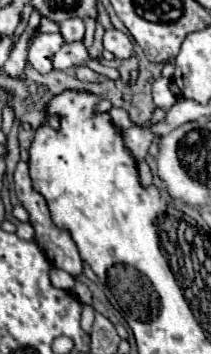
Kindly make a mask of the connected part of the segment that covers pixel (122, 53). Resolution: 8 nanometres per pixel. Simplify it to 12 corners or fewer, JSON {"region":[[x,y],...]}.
{"region":[[104,33],[104,49],[130,59],[134,45],[126,33]]}

